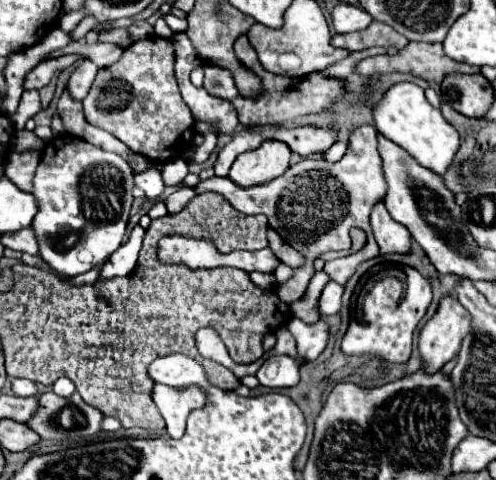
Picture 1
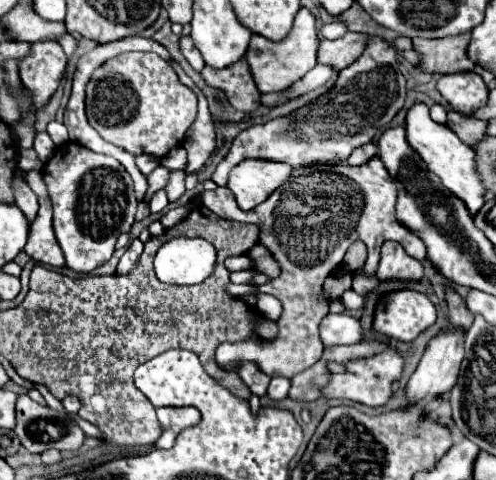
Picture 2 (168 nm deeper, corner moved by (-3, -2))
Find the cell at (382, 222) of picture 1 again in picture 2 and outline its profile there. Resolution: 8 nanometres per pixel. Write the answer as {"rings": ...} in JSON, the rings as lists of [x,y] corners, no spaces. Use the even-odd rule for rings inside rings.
{"rings":[[[384,241],[382,245],[382,259],[376,277],[380,281],[386,279],[420,279],[424,273],[422,263],[414,261],[402,245],[394,241]]]}

